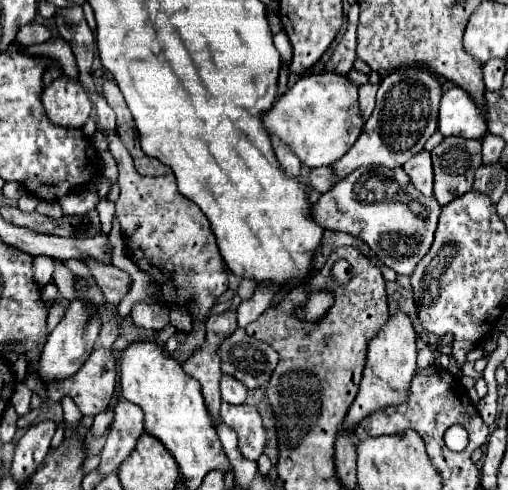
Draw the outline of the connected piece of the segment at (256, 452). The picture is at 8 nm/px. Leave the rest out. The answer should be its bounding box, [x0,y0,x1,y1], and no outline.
[220,403,266,461]

